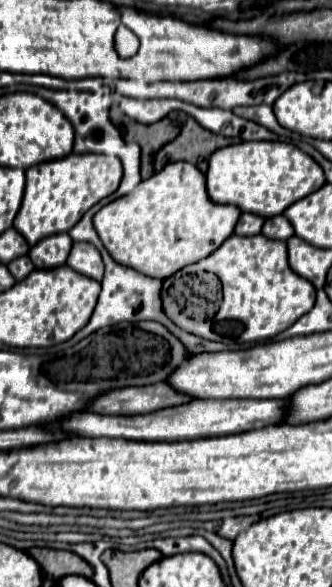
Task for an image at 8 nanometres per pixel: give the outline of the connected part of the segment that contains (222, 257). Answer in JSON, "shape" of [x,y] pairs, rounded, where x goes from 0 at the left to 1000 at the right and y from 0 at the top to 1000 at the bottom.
{"shape":[[[714,399],[690,402],[642,433],[630,433],[623,440],[581,450],[581,460],[642,463],[672,484],[672,514],[666,514],[660,532],[642,542],[642,555],[608,559],[608,552],[599,552],[593,562],[590,545],[581,542],[563,542],[557,549],[551,545],[527,549],[509,535],[503,540],[545,560],[617,579],[678,583],[678,586],[744,586],[744,583],[810,579],[810,576],[846,569],[852,562],[864,562],[883,549],[895,549],[895,542],[925,535],[949,518],[949,487],[931,477],[895,470],[870,457],[864,416],[840,412],[840,409],[798,405],[792,399],[780,399],[780,402],[714,402]]]}

